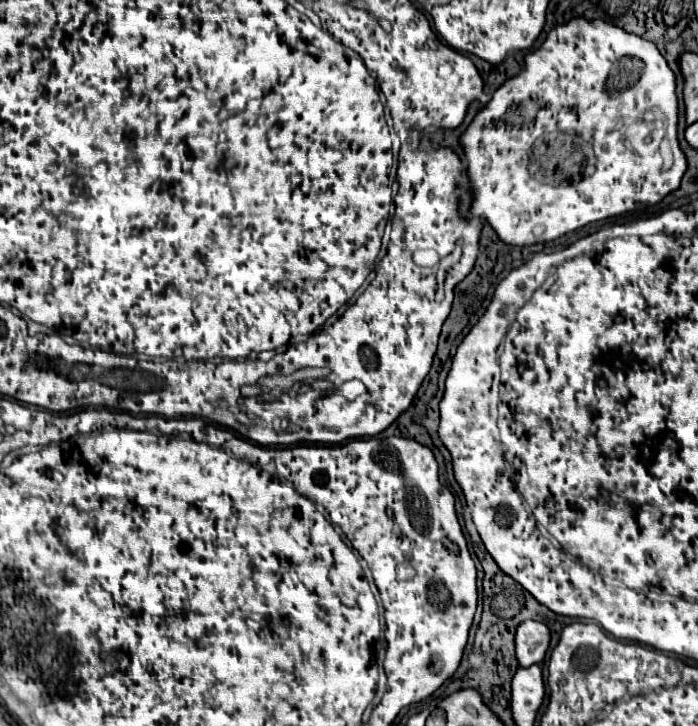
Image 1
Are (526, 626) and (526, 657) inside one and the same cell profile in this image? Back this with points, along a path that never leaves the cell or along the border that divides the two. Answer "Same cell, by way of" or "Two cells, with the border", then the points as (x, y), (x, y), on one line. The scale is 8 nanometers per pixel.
Same cell, by way of (521, 646)

